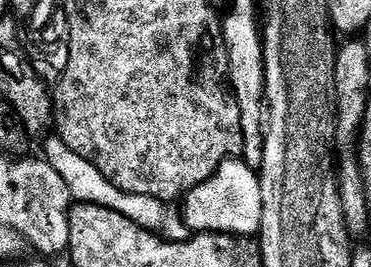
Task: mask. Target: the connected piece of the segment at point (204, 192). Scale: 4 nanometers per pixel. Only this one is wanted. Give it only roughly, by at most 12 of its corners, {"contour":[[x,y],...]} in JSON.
{"contour":[[224,158],[191,191],[191,231],[253,237],[264,184]]}

